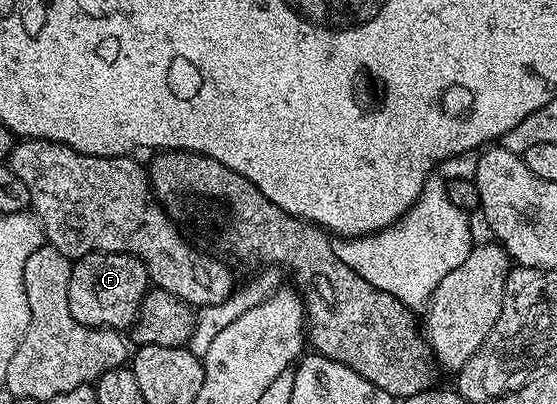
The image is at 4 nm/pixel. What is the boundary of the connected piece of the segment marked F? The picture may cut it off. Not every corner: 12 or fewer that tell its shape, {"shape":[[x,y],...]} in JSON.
{"shape":[[127,253],[70,270],[68,307],[89,329],[129,330],[151,285]]}

